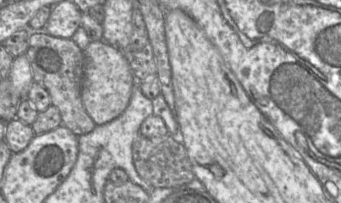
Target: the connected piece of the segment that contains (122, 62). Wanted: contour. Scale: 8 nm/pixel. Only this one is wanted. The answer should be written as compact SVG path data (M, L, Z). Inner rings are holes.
M90 41L84 50L84 74L81 98L84 108L96 125L120 116L129 104L135 77L123 53L105 41Z

